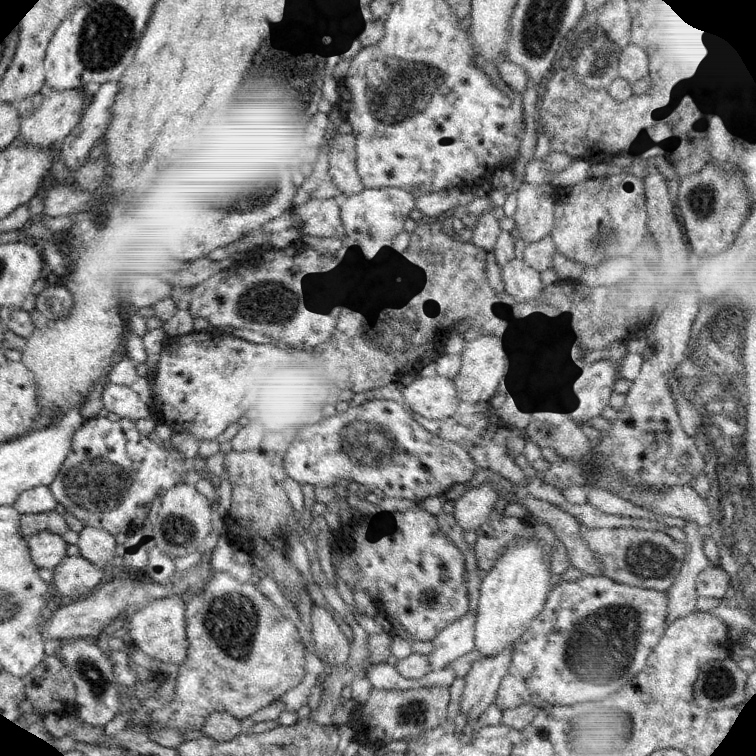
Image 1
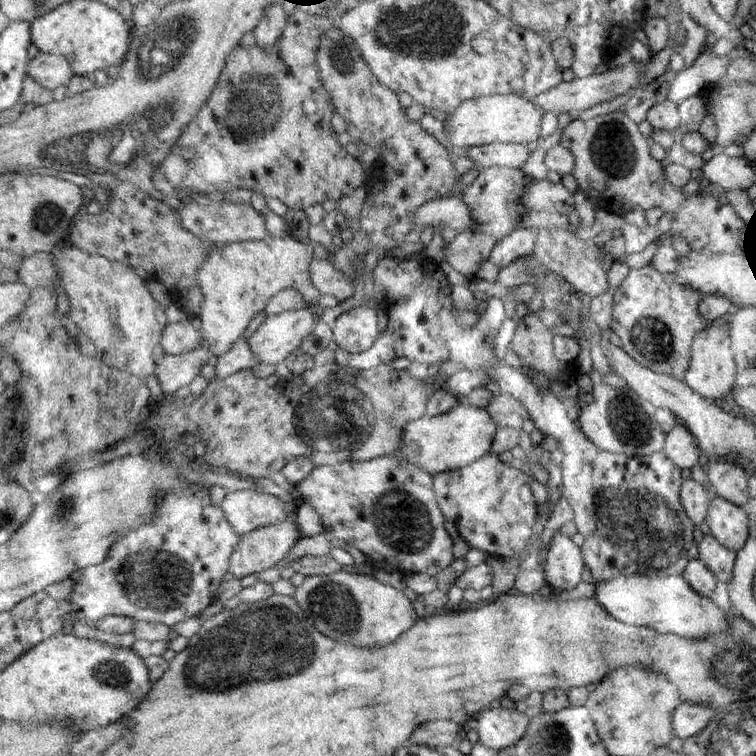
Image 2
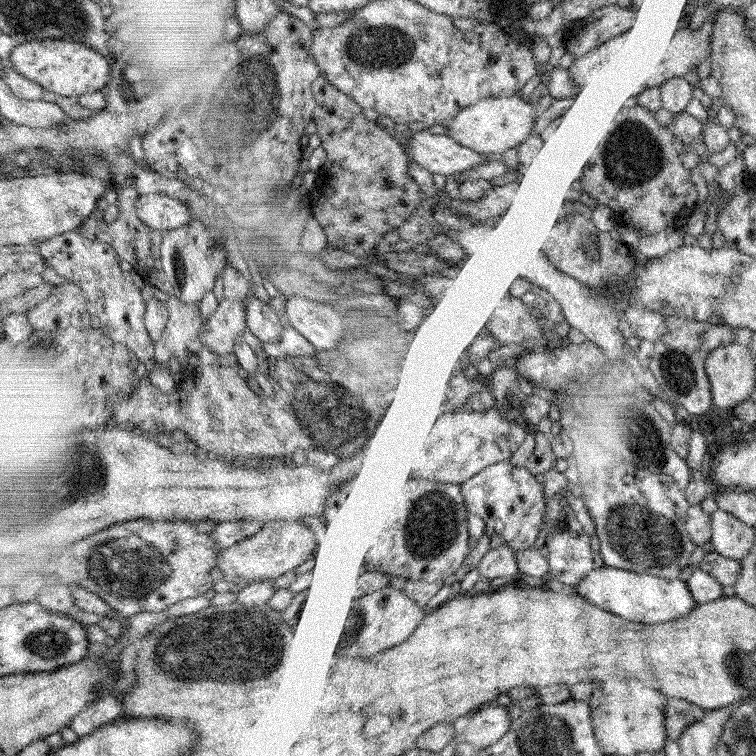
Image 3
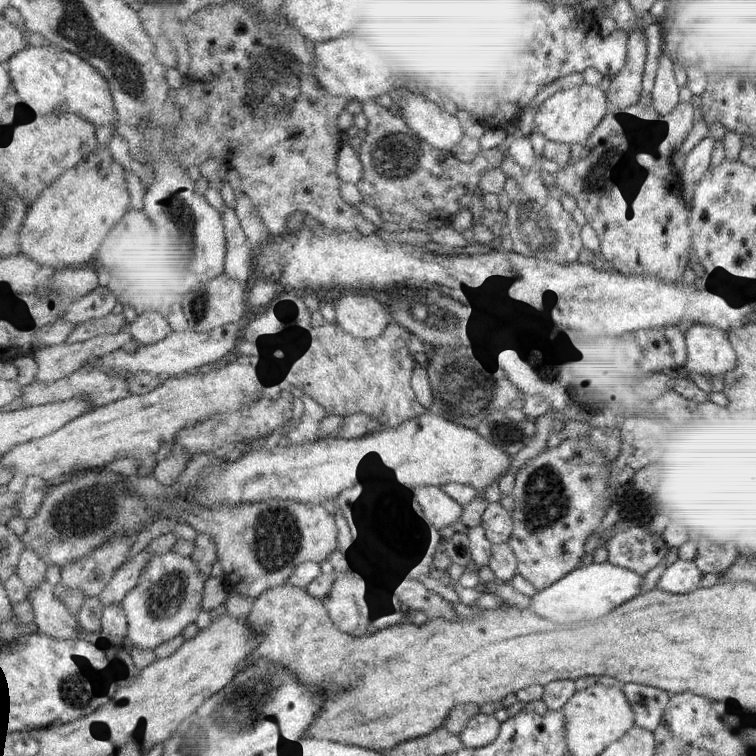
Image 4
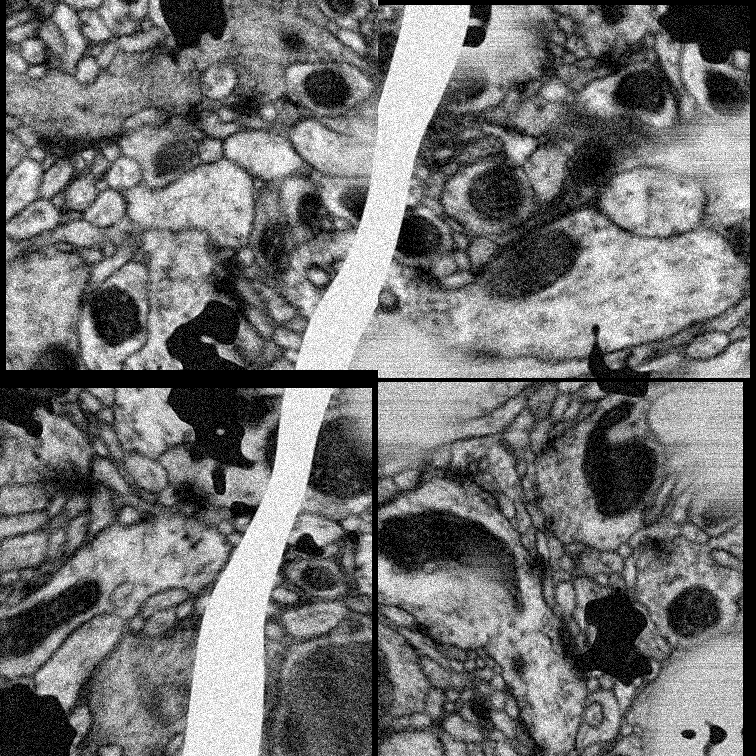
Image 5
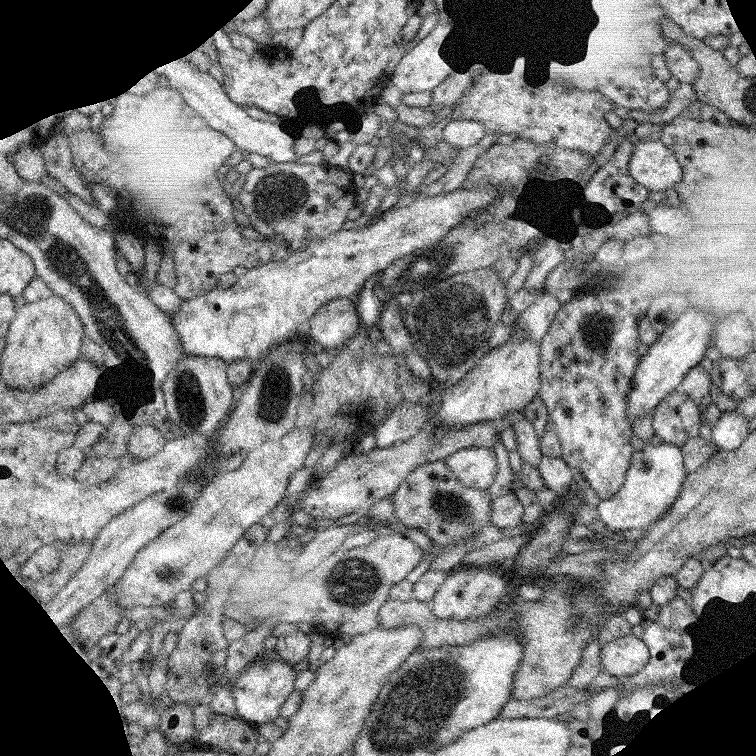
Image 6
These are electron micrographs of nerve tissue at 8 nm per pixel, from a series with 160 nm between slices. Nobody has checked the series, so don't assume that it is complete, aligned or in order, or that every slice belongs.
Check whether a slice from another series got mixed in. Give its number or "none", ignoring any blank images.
5

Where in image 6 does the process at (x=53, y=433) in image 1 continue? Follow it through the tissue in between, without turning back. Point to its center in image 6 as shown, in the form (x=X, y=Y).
(x=656, y=475)

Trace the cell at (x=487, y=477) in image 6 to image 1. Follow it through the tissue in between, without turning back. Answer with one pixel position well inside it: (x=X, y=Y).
(x=204, y=383)

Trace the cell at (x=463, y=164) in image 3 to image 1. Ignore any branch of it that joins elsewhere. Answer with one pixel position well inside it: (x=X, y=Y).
(x=455, y=640)

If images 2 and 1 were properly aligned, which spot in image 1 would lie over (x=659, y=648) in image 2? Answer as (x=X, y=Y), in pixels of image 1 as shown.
(x=9, y=427)

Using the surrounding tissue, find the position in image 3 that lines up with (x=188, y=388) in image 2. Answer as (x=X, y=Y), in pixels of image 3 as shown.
(x=174, y=366)

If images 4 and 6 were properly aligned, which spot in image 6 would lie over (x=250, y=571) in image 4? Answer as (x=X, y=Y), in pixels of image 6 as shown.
(x=340, y=622)

